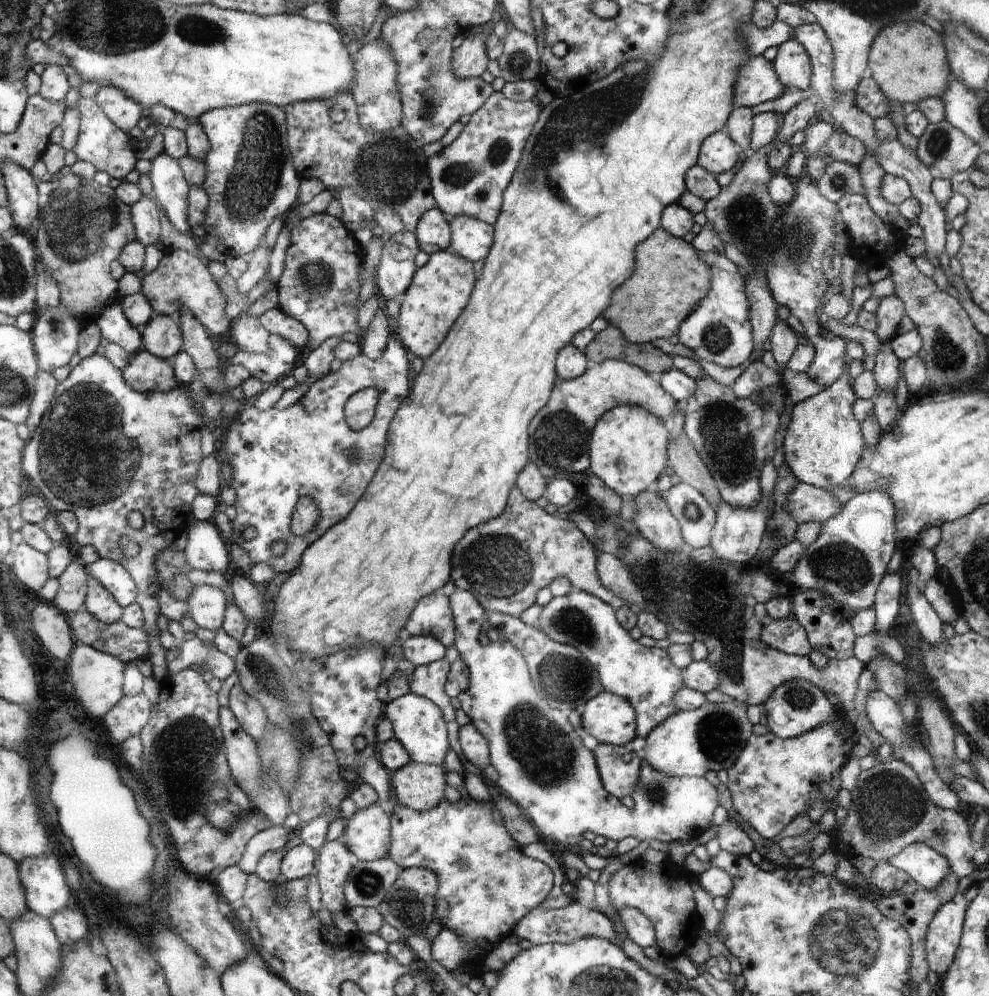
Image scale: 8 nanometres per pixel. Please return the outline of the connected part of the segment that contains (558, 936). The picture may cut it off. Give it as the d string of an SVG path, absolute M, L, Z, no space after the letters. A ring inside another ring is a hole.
M572 901L568 906L557 909L548 908L544 905L536 910L531 910L525 917L521 918L521 921L518 921L514 932L520 939L526 938L526 940L530 940L533 945L545 945L546 943L564 943L567 945L575 940L590 937L617 943L619 934L614 929L613 922L596 909L590 910Z

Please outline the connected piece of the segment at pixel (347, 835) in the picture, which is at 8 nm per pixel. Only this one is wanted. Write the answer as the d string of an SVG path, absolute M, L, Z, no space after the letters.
M378 802L358 809L344 822L343 842L358 860L373 861L389 854L390 819Z

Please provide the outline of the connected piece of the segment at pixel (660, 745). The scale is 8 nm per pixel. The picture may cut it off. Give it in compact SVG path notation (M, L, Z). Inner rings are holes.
M728 699L724 702L711 703L704 701L701 707L694 710L681 711L673 714L664 724L658 725L648 736L645 737L646 747L642 751L643 757L656 769L664 774L681 777L704 777L706 772L714 770L728 770L736 764L741 752L752 736L752 724L746 716L744 704Z

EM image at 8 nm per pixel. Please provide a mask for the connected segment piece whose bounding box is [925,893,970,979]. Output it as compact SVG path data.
M956 893L951 901L945 902L934 915L927 928L925 939L926 960L930 970L936 972L941 979L950 970L961 945L962 934L964 934L964 924L968 906L970 904L964 898L964 894Z

